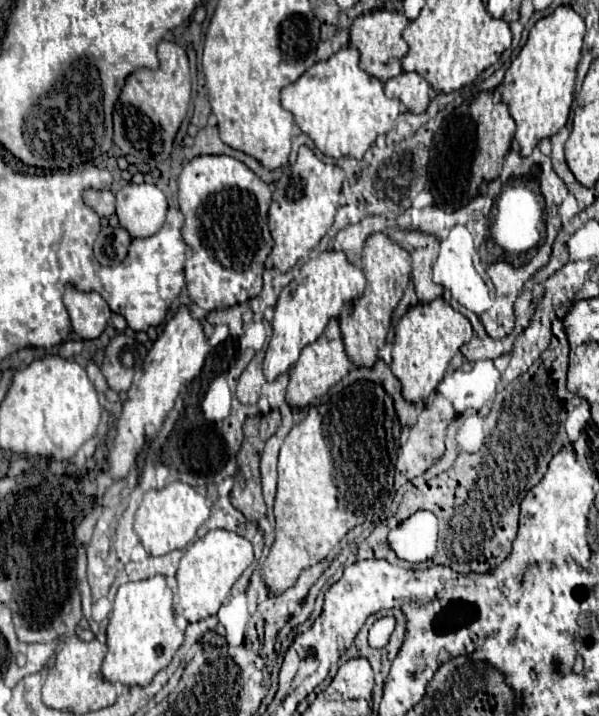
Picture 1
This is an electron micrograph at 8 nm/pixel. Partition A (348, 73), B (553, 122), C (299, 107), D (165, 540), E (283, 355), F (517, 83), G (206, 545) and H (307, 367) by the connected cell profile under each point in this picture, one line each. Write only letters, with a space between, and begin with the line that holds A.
A C
B F
D
E
G
H

